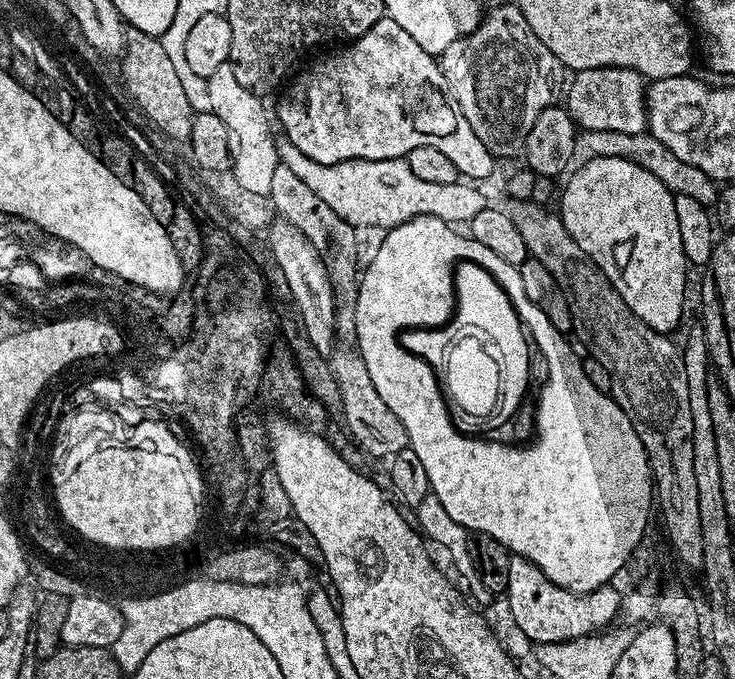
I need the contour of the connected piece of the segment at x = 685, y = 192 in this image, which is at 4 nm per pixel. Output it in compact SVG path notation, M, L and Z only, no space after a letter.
M580 130L576 133L576 151L581 157L594 158L622 158L626 162L634 162L634 166L642 166L642 170L650 170L662 186L672 191L672 195L694 198L694 202L705 206L715 205L718 195L717 181L711 180L698 166L690 166L690 162L682 162L674 150L666 150L658 138L645 130L638 134L621 134L618 130Z

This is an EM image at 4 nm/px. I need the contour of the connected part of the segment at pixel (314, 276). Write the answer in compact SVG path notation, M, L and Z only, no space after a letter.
M277 219L267 229L268 244L272 247L272 256L276 259L275 267L284 275L288 283L292 304L300 312L306 334L310 342L323 354L333 351L332 342L337 339L335 328L335 302L331 280L318 250L311 245L295 226L283 219Z

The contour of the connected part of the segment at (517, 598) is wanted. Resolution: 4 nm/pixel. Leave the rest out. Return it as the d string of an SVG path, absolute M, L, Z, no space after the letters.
M510 555L510 578L506 602L518 630L533 645L561 644L567 640L578 640L607 629L615 616L622 612L622 593L613 583L603 584L598 590L571 592L558 586L552 576L542 574L526 558Z

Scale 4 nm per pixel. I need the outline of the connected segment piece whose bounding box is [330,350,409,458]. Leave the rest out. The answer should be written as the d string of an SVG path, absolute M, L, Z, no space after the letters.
M344 350L348 352L333 351L330 356L330 367L332 369L332 380L336 388L340 391L340 412L344 415L344 424L348 427L350 435L356 439L356 444L368 456L385 456L391 458L404 448L409 447L407 430L402 422L398 420L397 414L394 414L390 407L386 406L382 397L375 389L374 382L371 381L370 374L366 370L366 362L354 350Z

